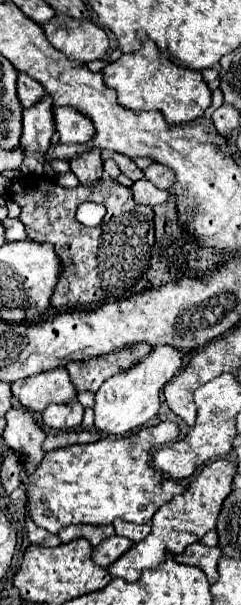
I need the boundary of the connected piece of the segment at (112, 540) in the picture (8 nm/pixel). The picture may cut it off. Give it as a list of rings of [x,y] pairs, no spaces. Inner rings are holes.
[[[108,537],[104,539],[98,547],[94,547],[92,551],[92,559],[96,565],[100,567],[108,567],[112,565],[120,555],[124,555],[128,549],[132,547],[132,541],[130,539],[124,539],[124,537]]]

